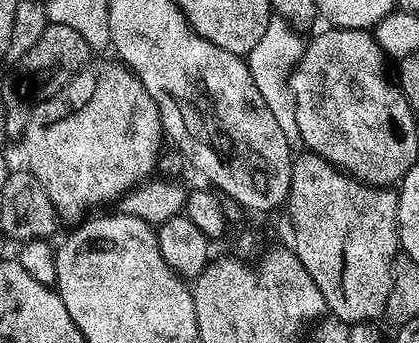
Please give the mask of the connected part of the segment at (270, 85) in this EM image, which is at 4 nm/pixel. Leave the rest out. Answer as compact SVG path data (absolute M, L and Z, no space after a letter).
M271 21L263 37L260 38L259 42L256 42L256 46L246 55L253 84L260 91L260 96L264 98L268 110L272 113L272 118L275 118L280 131L284 133L284 138L286 138L292 150L303 147L296 121L296 98L290 88L290 76L302 56L304 47L303 40L301 41L297 35L299 36L299 33L294 31L285 21Z

